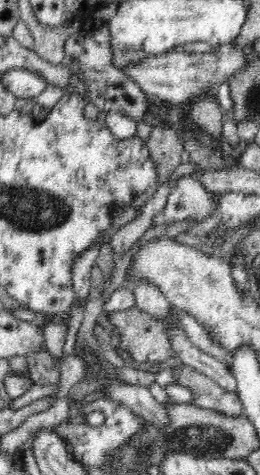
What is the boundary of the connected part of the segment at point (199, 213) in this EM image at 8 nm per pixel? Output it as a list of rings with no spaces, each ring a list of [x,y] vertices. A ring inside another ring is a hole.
[[[190,175],[182,176],[181,180],[171,189],[165,208],[157,216],[154,216],[151,226],[152,224],[168,224],[170,222],[179,222],[179,220],[189,220],[189,218],[201,221],[210,217],[217,210],[219,210],[217,194],[205,189],[195,177],[191,177]]]

